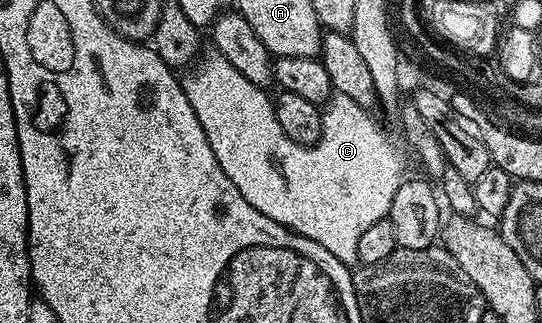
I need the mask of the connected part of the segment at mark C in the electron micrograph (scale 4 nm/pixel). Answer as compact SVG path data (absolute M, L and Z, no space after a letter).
M215 52L206 54L191 67L192 75L188 79L185 77L182 85L186 100L190 100L190 108L194 108L198 116L202 132L206 132L206 140L210 140L210 148L214 148L218 164L222 164L222 172L234 180L234 188L238 188L238 192L242 192L246 201L254 204L262 216L270 216L270 220L295 234L314 240L314 244L322 244L326 252L334 252L338 260L350 268L355 267L362 232L388 216L394 192L398 192L401 182L405 181L404 162L400 159L401 147L392 143L391 136L368 115L371 113L365 107L350 100L350 96L338 93L333 93L323 107L320 139L312 146L294 144L294 140L290 140L290 136L286 136L278 125L270 94L268 98L269 91L263 86L250 84L250 80L246 80L238 68L231 66L226 56Z

